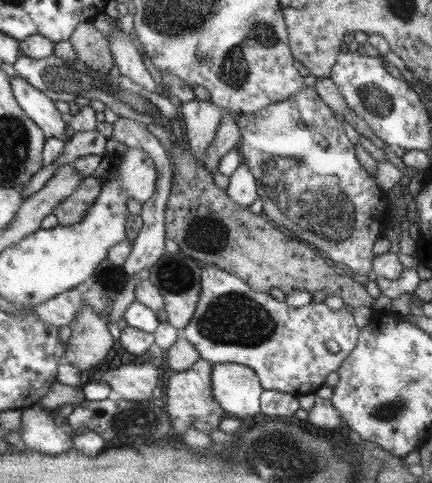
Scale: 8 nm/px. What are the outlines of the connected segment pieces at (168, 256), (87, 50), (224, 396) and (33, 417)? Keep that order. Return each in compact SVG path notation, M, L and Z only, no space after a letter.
M183 252L165 253L150 268L149 281L157 286L165 300L168 323L178 331L186 328L195 316L202 292L203 265Z
M92 22L76 25L69 42L78 60L84 62L96 73L110 75L115 61L111 44L99 30L96 30Z
M232 363L213 365L213 394L229 418L243 421L259 416L263 392L259 375L252 367Z
M40 404L22 411L21 438L28 450L56 456L73 448L71 432L54 424L52 412Z

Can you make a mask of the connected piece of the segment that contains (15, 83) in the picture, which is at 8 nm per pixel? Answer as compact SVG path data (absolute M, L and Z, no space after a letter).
M15 74L12 78L12 91L24 113L44 129L48 138L66 138L67 125L62 120L62 114L57 110L55 102L48 98L48 95Z

